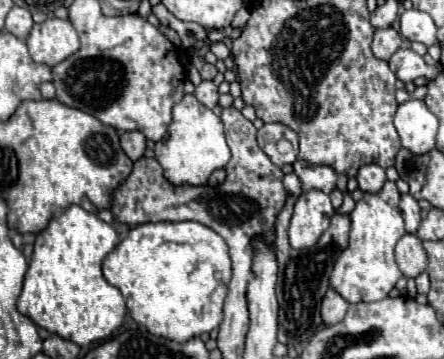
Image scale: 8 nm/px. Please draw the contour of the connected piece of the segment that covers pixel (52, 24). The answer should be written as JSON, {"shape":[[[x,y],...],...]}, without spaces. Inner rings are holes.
{"shape":[[[47,18],[45,22],[33,26],[27,38],[27,46],[35,62],[53,68],[75,54],[81,48],[81,42],[69,20]]]}

